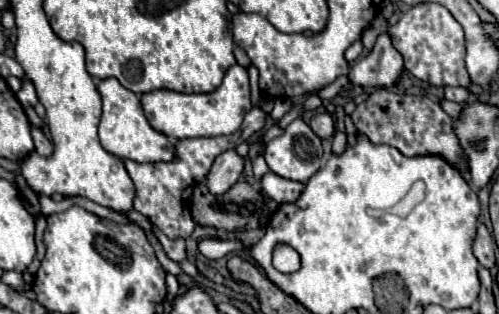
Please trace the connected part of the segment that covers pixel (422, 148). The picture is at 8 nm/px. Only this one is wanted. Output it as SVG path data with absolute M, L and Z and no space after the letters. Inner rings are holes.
M379 87L371 93L371 97L357 105L357 109L351 115L357 133L363 133L369 137L371 143L387 143L397 147L403 155L443 155L449 163L453 163L459 169L465 169L463 163L463 151L459 147L459 141L453 133L453 119L439 107L439 103L431 101L429 97L417 97L417 95L399 95L391 89Z

